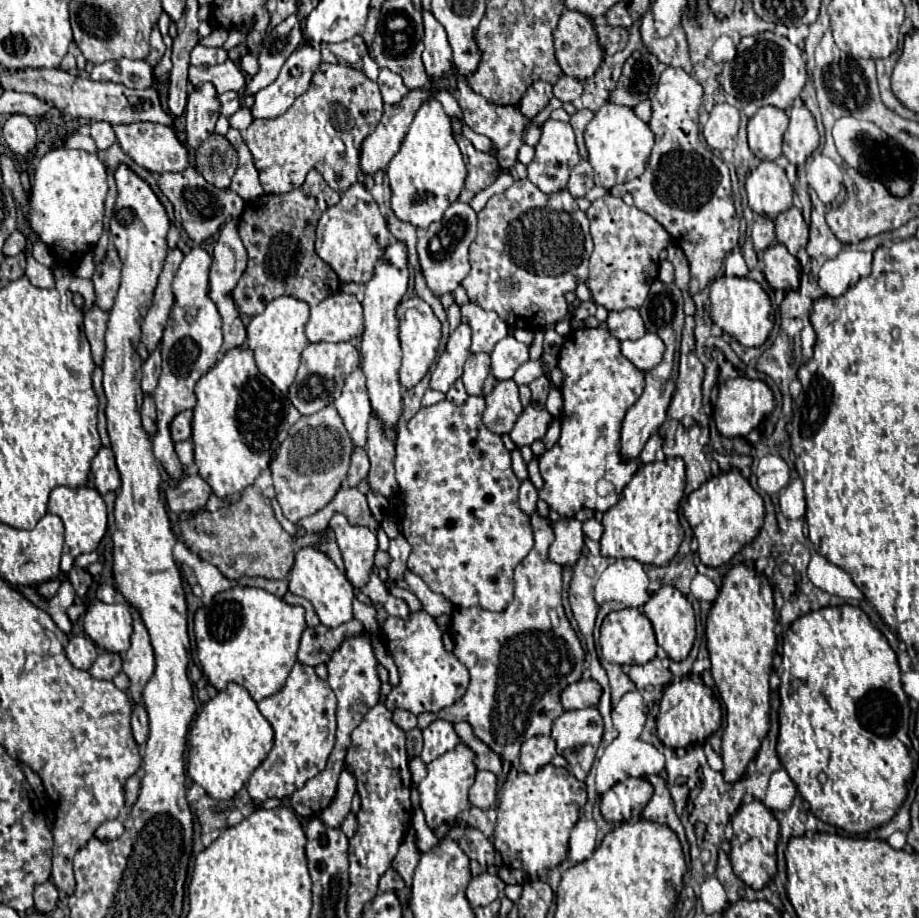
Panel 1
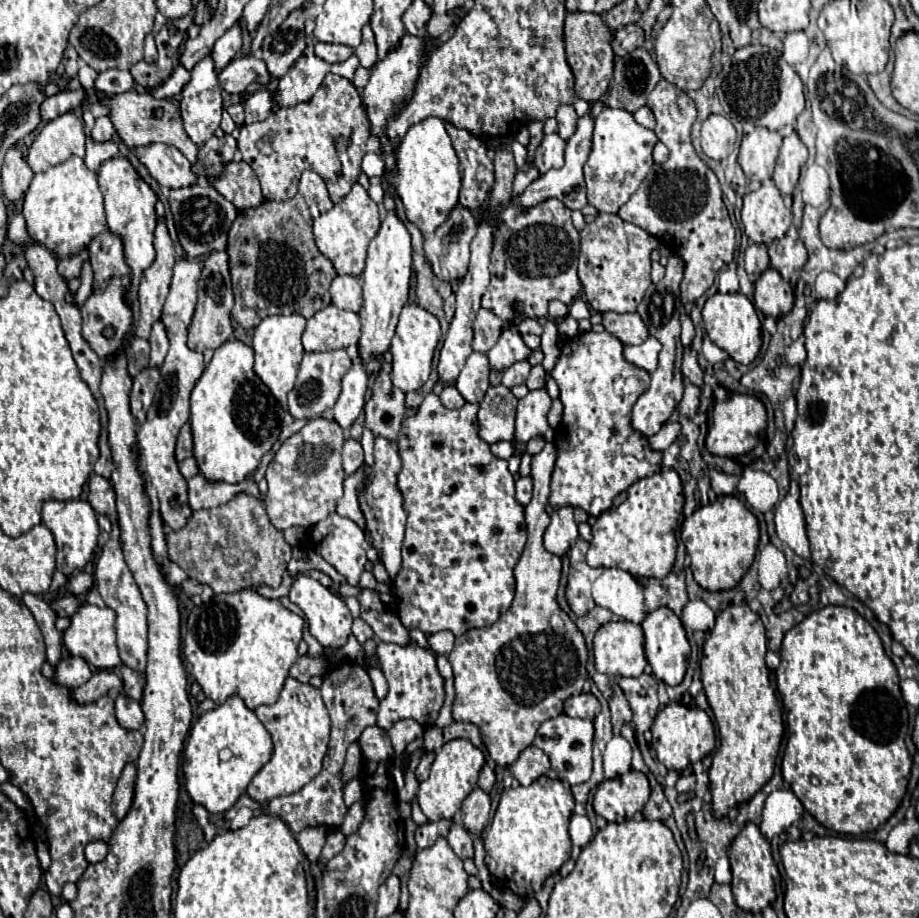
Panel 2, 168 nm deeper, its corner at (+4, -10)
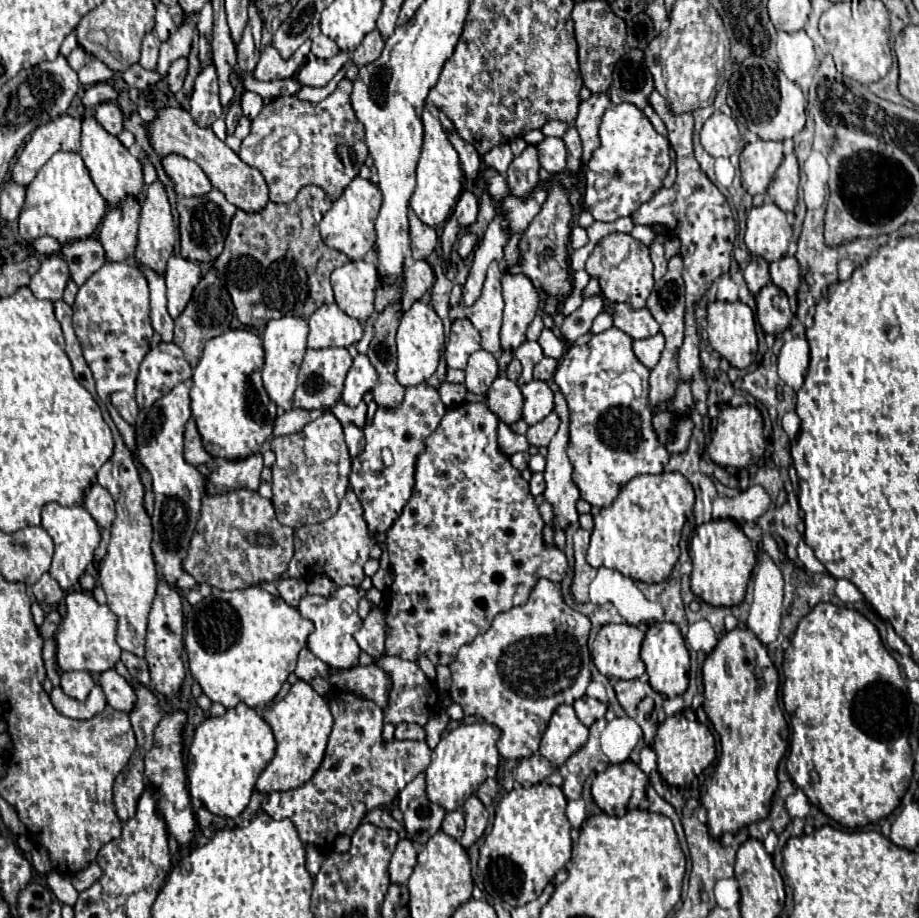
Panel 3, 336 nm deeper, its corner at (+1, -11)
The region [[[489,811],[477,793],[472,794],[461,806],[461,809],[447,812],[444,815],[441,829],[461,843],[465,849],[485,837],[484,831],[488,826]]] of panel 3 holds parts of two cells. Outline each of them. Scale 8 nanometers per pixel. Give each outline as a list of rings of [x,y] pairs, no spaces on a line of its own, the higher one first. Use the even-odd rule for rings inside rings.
[[[477,793],[472,794],[461,806],[465,820],[464,834],[461,838],[461,846],[468,849],[474,845],[479,839],[485,837],[484,831],[488,826],[489,811]]]
[[[459,809],[453,812],[447,812],[447,814],[444,815],[441,829],[445,832],[445,834],[452,836],[452,838],[455,838],[458,843],[461,843],[461,838],[465,829],[463,811]]]

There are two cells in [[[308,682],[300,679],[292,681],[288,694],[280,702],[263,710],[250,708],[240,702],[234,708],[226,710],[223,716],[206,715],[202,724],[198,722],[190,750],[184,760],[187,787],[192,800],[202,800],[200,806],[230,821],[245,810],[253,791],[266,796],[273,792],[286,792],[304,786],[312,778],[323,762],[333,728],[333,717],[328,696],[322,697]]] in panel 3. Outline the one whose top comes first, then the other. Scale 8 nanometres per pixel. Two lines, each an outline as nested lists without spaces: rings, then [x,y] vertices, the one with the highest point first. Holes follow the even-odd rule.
[[[300,679],[292,681],[288,694],[280,702],[260,710],[264,721],[272,728],[276,742],[274,757],[255,785],[255,791],[266,796],[304,786],[323,762],[333,728],[333,717],[328,696],[322,697],[308,682]]]
[[[244,702],[238,703],[234,708],[226,710],[223,716],[210,717],[205,716],[206,720],[200,724],[198,722],[194,731],[194,738],[190,744],[190,750],[185,763],[185,773],[187,776],[187,787],[192,800],[202,800],[200,806],[207,808],[212,814],[219,817],[225,817],[230,821],[240,815],[251,799],[257,778],[264,771],[274,757],[276,751],[276,742],[272,728],[264,721],[260,710],[250,708]]]

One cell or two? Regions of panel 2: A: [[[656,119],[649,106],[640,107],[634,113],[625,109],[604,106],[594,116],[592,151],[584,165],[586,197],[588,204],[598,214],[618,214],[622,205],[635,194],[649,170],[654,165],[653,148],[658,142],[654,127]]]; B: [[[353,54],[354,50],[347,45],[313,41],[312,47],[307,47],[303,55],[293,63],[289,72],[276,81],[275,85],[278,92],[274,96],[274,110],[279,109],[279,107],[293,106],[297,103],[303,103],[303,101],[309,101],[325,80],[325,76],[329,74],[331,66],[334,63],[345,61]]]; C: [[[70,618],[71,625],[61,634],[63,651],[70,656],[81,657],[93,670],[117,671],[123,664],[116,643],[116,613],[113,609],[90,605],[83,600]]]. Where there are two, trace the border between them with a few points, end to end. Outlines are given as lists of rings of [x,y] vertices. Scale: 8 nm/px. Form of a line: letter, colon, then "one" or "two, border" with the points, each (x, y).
A: two, border (633, 113), (633, 117), (640, 124), (653, 130)
B: two, border (312, 46), (313, 51), (331, 65)
C: one

